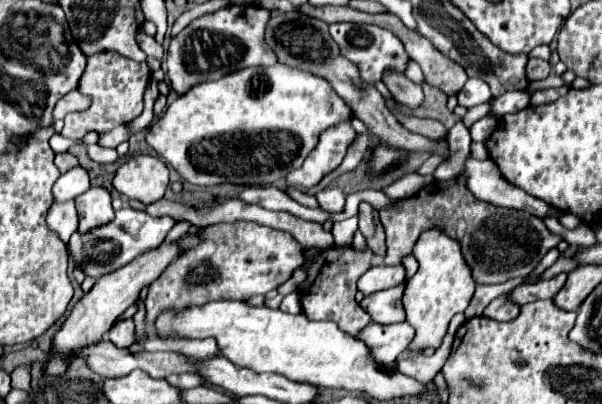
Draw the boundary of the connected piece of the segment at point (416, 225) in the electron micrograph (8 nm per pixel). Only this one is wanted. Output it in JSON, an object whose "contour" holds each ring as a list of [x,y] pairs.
{"contour":[[[464,179],[432,181],[416,195],[400,199],[386,209],[380,209],[380,221],[386,229],[388,253],[384,265],[400,265],[404,255],[412,253],[412,245],[426,229],[442,229],[448,237],[460,243],[464,261],[472,269],[476,283],[504,283],[508,279],[530,275],[542,257],[556,247],[562,237],[548,231],[540,217],[526,211],[496,207],[476,199],[464,185]]]}

